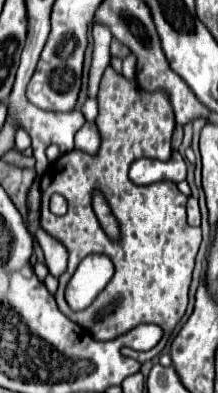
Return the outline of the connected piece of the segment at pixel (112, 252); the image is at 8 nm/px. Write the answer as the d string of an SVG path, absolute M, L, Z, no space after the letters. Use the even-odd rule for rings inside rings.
M107 66L97 94L99 114L95 118L95 124L101 136L101 146L97 154L91 156L73 148L57 162L53 162L49 170L41 176L41 228L49 236L57 238L69 252L67 272L59 278L59 290L55 296L57 306L75 324L87 328L93 340L115 340L139 324L157 324L163 328L161 342L149 352L135 352L129 348L121 350L123 356L135 358L143 364L163 350L167 342L167 332L175 328L175 324L186 312L195 258L201 246L201 228L187 224L187 196L179 192L175 182L163 180L149 186L137 186L127 176L129 166L137 158L169 158L169 142L175 128L175 118L167 92L117 88L139 88L139 84L115 72L113 66ZM95 190L105 196L113 216L119 222L119 240L111 240L101 230L101 224L91 206ZM55 192L65 196L65 200L69 202L69 210L65 216L55 216L49 212L49 198ZM93 252L107 254L115 266L115 274L89 308L75 312L65 302L65 288L77 264L83 260L83 254ZM107 306L115 306L115 310L107 312Z

